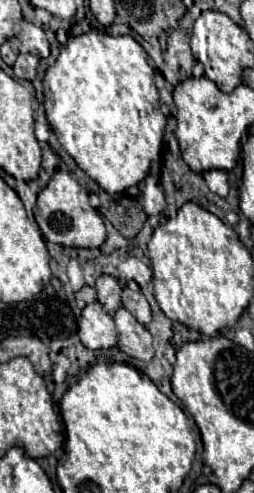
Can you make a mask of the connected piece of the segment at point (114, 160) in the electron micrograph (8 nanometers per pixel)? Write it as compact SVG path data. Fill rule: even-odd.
M84 33L68 39L44 75L44 108L64 151L106 193L122 193L138 185L148 175L152 163L160 159L166 117L160 113L154 69L148 65L146 51L128 35L110 37L106 33Z

